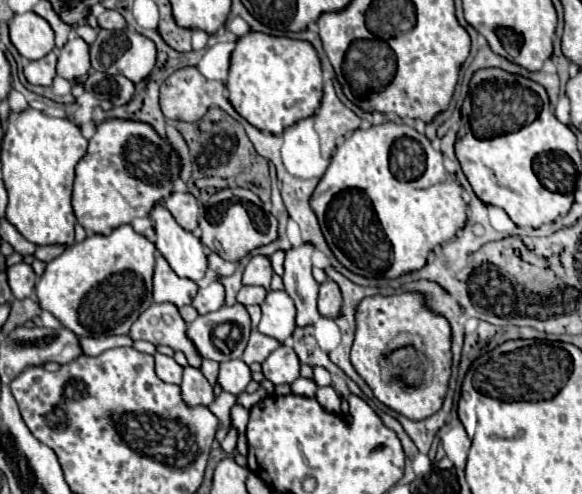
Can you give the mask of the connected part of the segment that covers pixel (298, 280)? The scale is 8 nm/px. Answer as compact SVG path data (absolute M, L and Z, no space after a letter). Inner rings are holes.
M303 242L285 254L285 292L293 298L297 306L297 326L315 324L321 314L317 310L317 290L319 284L311 274L311 254L313 244Z

